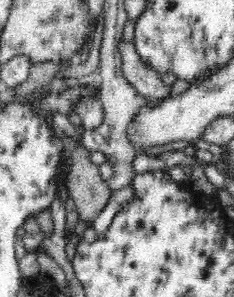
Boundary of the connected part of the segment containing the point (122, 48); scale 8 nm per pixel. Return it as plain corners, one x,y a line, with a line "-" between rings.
119,40
117,50
121,53
121,72
125,80
133,86
135,90
149,100
162,100
169,96
171,86
165,85
161,75
157,71
151,70
141,61
141,56
137,54
134,43

